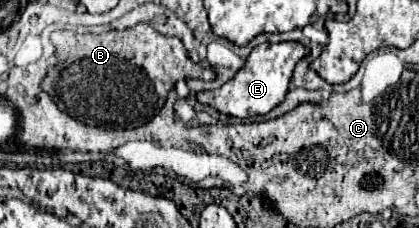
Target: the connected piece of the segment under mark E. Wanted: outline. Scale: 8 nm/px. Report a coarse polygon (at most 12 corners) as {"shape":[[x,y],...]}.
{"shape":[[262,43],[198,103],[256,117],[284,101],[302,43]]}

